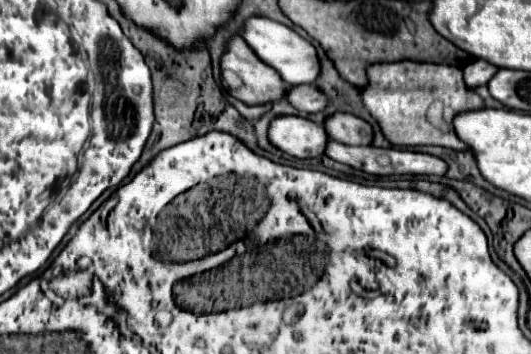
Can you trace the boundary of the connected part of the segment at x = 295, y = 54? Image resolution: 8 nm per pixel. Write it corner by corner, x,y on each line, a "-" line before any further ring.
249,18
243,30
243,38
263,62
273,66
283,76
287,84
313,84
319,78
321,64
317,58
317,50
309,40
301,38
295,30
269,18

